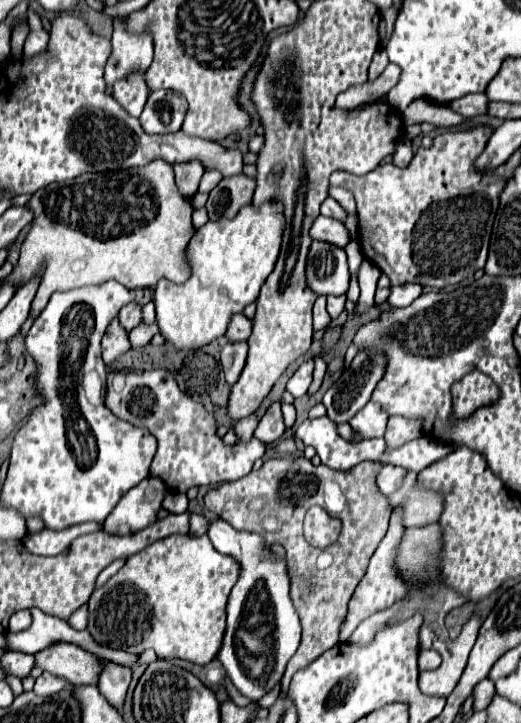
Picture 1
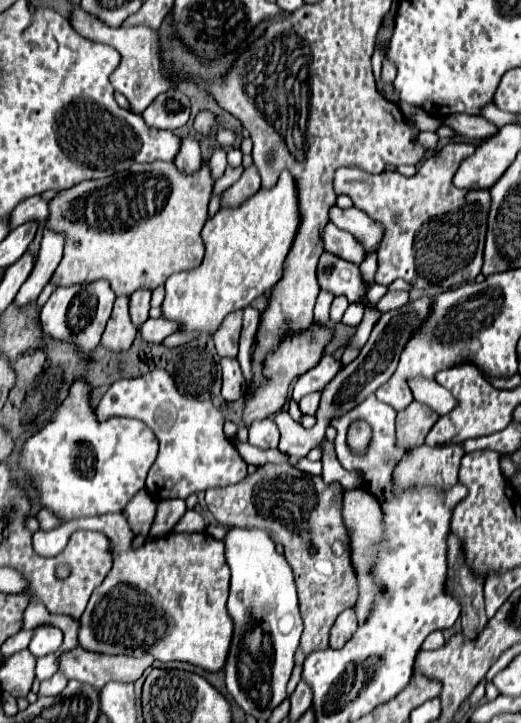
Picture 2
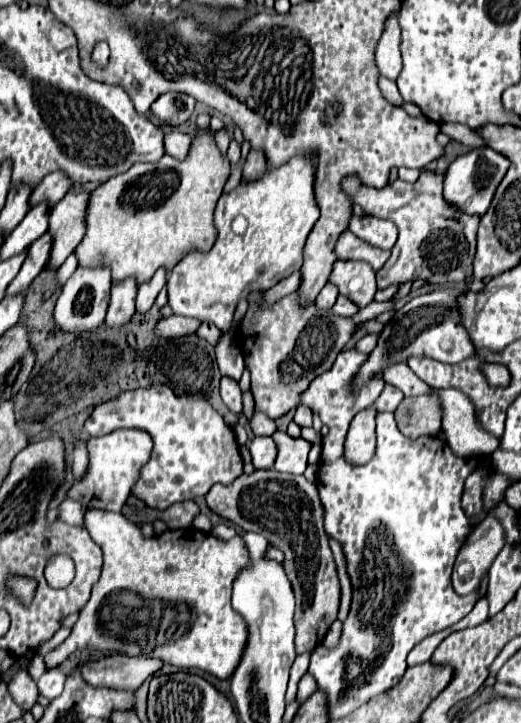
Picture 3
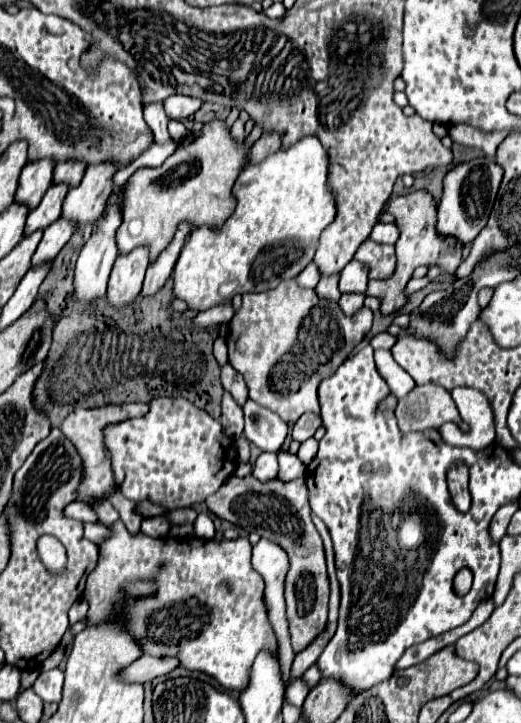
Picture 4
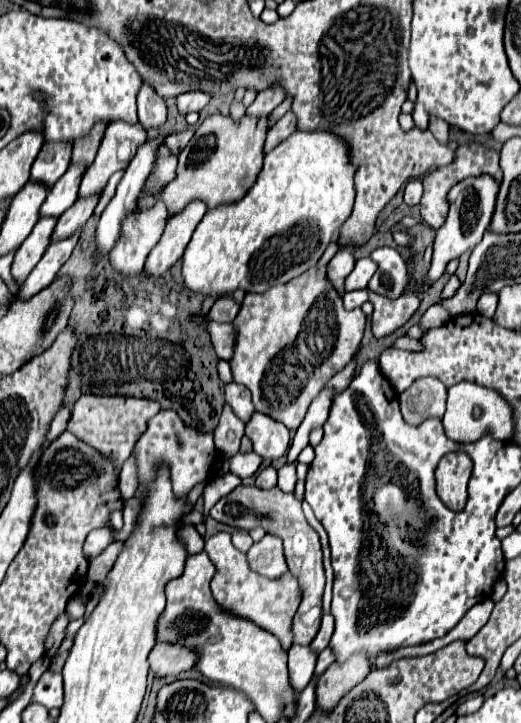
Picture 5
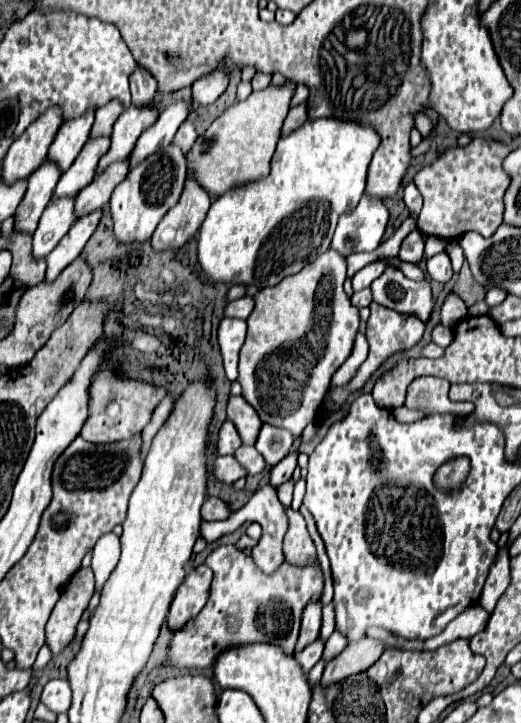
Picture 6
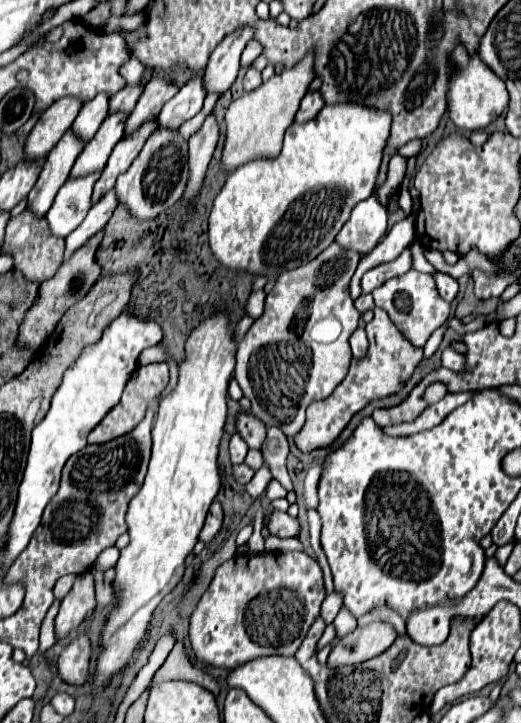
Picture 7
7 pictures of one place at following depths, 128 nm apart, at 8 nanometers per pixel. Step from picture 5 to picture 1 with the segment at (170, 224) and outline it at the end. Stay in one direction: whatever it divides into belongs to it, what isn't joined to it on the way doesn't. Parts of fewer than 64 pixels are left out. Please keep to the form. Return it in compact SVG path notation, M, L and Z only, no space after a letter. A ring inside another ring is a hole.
M128 302L128 304L120 310L118 318L120 318L120 324L130 332L132 328L136 328L136 326L142 322L142 304L138 304L138 302Z

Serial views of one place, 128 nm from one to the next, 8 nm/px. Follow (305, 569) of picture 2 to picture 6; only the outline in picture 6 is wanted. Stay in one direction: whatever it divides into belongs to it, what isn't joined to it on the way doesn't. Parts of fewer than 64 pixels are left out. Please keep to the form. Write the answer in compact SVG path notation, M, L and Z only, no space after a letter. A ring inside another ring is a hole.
M208 498L202 506L202 520L206 520L206 522L226 520L228 516L230 516L230 510L228 510L226 502L222 502L220 498ZM288 508L286 516L290 520L290 528L286 532L286 542L284 542L286 560L290 564L304 564L304 560L308 560L310 556L316 558L316 548L306 530L306 522L304 522L302 514ZM310 604L304 610L302 616L302 628L300 628L300 636L298 636L298 644L296 650L304 650L308 644L312 644L318 636L320 636L320 624L322 624L322 604Z

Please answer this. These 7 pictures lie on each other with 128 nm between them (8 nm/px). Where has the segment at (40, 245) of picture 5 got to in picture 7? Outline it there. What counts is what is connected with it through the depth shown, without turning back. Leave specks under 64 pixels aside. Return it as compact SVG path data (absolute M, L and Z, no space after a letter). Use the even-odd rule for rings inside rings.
M92 172L80 178L70 178L58 190L54 204L46 214L54 236L66 238L82 224L88 210L92 208L92 188L98 178L100 178L100 172Z

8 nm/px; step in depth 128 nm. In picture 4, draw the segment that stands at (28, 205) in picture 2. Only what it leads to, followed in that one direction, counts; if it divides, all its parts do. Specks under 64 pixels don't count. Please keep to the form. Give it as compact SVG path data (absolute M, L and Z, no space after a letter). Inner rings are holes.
M66 160L66 162L58 162L56 164L56 170L54 170L54 182L52 184L58 184L58 182L66 182L70 188L80 184L82 176L84 176L84 162L78 162L78 160Z

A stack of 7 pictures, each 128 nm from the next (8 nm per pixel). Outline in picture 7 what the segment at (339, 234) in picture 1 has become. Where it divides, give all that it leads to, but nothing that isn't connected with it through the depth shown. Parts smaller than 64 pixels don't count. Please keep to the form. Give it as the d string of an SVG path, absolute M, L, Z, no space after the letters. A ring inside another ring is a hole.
M410 268L406 274L398 276L398 278L384 282L380 288L376 288L372 292L372 296L374 296L376 306L382 308L390 316L390 320L402 332L402 336L416 348L424 348L430 334L436 328L440 328L450 316L450 304L446 300L440 300L434 278L428 274L422 274L414 268Z

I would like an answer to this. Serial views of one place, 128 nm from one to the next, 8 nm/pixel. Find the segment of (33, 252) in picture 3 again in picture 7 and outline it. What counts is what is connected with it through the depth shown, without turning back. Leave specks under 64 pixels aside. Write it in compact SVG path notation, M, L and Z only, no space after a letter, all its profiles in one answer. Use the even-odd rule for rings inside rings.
M154 118L154 120L148 120L148 122L142 124L136 132L124 136L124 138L116 144L114 152L112 152L110 158L108 158L106 168L102 170L100 180L98 180L96 186L94 186L94 202L98 202L108 190L114 188L116 178L120 176L120 172L126 172L126 170L130 168L132 160L140 154L140 150L142 150L142 146L144 146L144 142L148 140L148 136L156 130L156 126L158 126L156 122L158 122L156 118Z

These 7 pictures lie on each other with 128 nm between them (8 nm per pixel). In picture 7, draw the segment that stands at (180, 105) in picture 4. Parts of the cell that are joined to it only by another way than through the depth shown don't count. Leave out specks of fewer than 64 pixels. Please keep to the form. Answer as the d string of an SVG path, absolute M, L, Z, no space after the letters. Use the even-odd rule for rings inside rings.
M240 28L228 34L212 52L210 62L204 70L206 90L208 92L226 92L238 76L240 70L240 56L248 40L252 40L252 28Z

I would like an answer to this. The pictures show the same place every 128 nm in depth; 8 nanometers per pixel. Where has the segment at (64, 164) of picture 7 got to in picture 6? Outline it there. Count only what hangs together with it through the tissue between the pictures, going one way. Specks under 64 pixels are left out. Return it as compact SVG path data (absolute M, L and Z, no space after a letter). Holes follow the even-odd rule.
M46 160L36 172L30 174L28 190L16 210L16 222L14 222L16 230L28 232L28 234L32 234L36 230L44 208L52 200L52 194L54 194L54 188L56 188L60 176L62 176L62 172L60 172L58 164L54 164L52 160Z

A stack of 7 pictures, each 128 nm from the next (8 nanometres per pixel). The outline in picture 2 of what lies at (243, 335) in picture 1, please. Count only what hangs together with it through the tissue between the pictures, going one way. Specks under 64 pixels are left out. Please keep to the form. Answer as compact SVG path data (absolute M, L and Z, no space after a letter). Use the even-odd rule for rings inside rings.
M232 312L226 316L220 328L214 332L214 344L220 358L234 358L238 356L238 338L242 328L242 312Z

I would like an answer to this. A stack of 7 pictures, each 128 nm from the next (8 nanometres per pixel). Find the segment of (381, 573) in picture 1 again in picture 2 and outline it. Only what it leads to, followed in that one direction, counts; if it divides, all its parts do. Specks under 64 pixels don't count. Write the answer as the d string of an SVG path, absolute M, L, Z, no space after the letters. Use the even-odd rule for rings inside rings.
M352 608L344 610L336 618L336 622L330 630L330 648L342 648L350 640L350 636L356 632L356 628L358 628L358 622L356 622L354 610Z

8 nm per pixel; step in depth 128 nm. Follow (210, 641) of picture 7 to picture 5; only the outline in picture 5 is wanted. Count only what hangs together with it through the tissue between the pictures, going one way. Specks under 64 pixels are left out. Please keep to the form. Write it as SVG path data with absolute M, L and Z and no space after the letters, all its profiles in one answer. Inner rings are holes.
M220 532L206 540L204 552L210 556L212 564L216 566L216 574L212 578L212 594L216 596L216 604L226 610L232 616L242 616L250 622L254 622L258 628L274 634L284 650L290 650L292 646L292 618L298 610L298 604L302 600L302 590L290 572L286 572L278 580L270 580L266 576L260 576L248 568L246 554L236 550L232 546L230 534ZM156 644L150 652L150 670L156 676L176 676L180 672L192 670L194 664L198 662L198 652L194 652L192 648L180 646L180 644Z

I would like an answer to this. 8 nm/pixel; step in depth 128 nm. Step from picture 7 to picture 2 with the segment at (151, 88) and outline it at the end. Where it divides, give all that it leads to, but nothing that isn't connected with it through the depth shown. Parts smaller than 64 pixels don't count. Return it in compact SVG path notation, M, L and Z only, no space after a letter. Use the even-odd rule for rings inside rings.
M44 226L44 236L42 236L42 244L40 244L34 270L28 276L28 280L22 284L14 300L18 306L26 306L28 302L34 302L40 296L42 288L50 282L54 270L58 268L62 254L64 254L64 234L54 232L50 226Z

